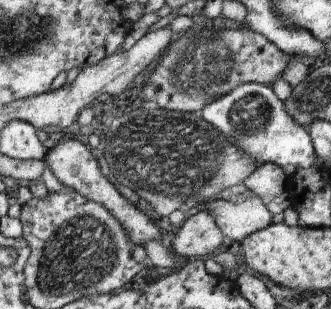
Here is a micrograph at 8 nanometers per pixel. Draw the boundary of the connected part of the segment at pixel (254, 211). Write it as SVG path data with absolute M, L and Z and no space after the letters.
M250 196L245 201L234 203L228 197L210 199L206 204L223 236L240 243L243 238L272 223L273 214L266 207L266 201Z

